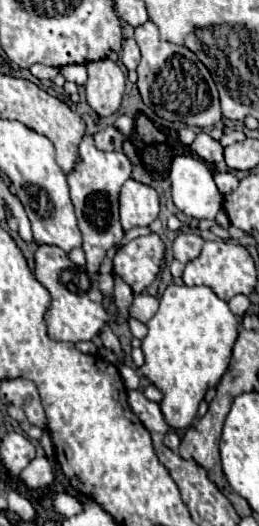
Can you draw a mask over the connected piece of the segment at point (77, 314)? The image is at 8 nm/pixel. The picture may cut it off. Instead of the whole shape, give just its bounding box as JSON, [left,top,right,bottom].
[35,245,113,341]

